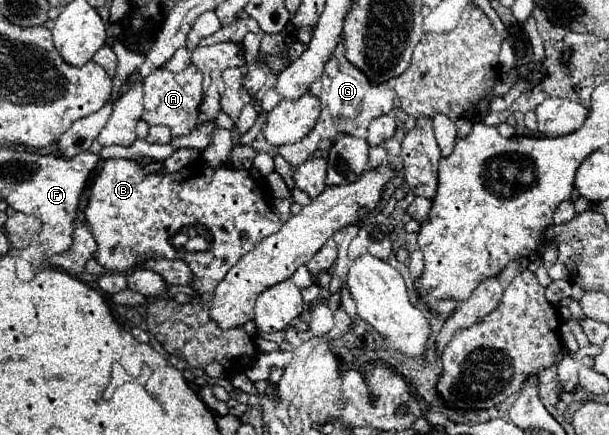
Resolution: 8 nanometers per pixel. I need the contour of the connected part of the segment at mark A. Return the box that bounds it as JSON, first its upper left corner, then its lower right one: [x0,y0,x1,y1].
[143,65,203,137]

